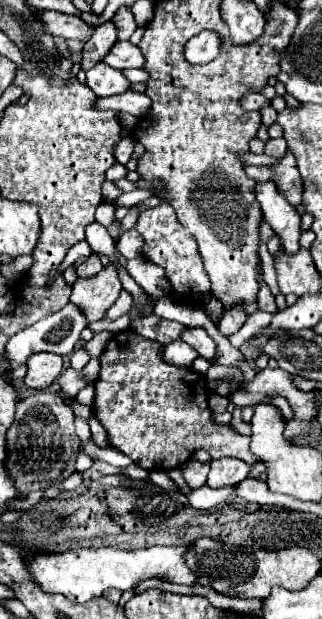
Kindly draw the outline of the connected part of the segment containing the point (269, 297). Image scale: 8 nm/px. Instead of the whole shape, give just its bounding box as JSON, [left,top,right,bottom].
[256,271,276,313]

